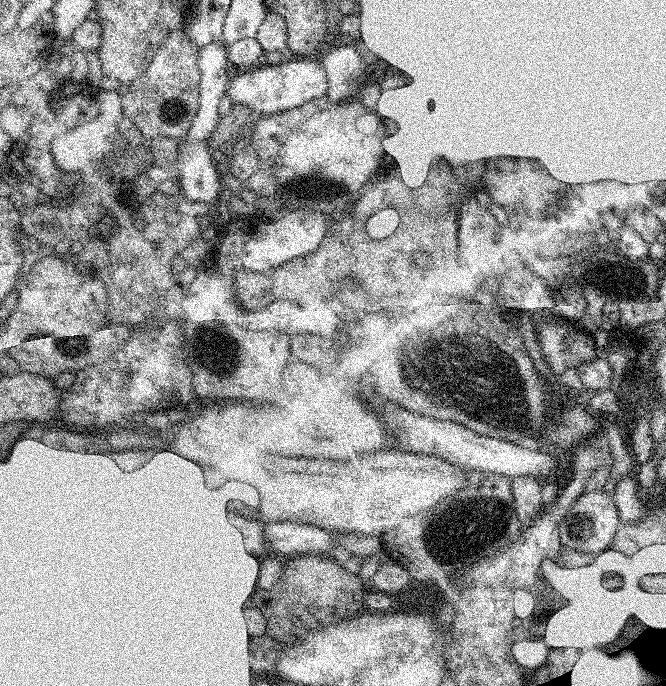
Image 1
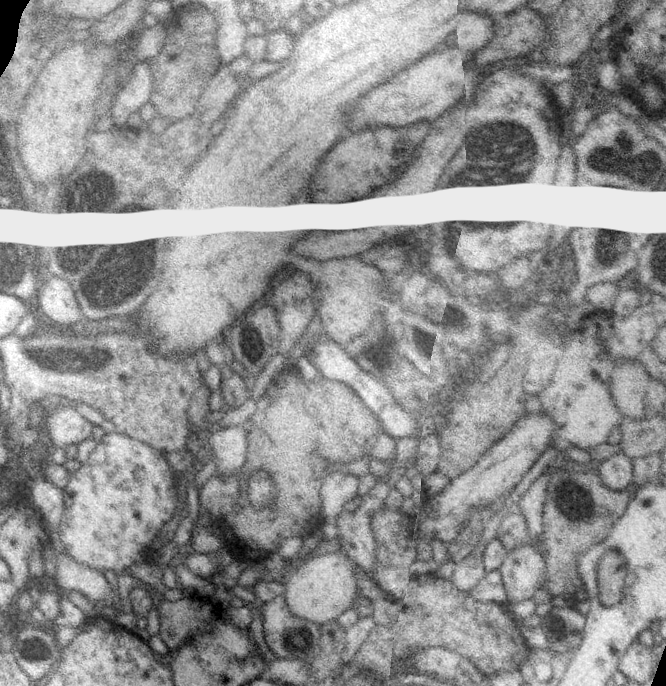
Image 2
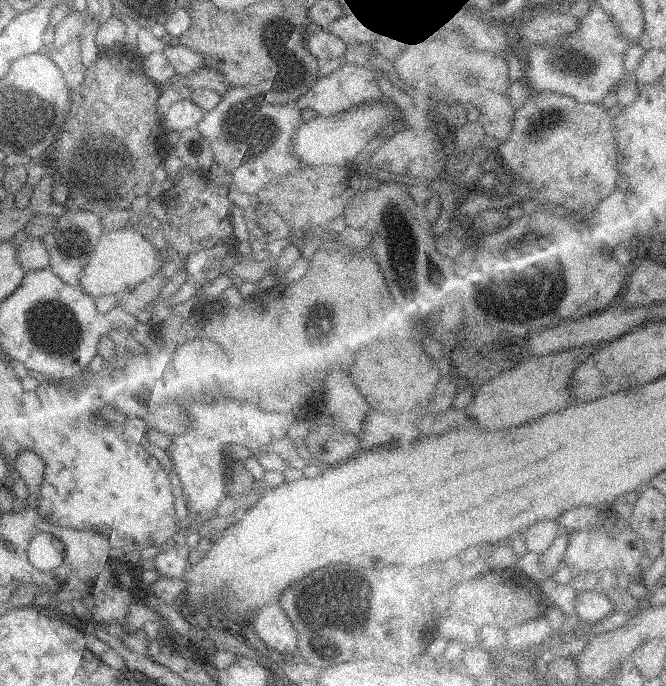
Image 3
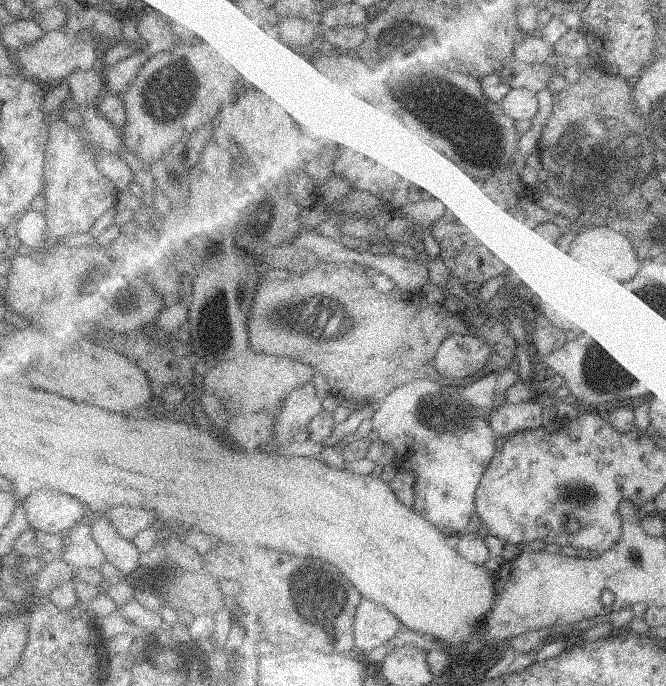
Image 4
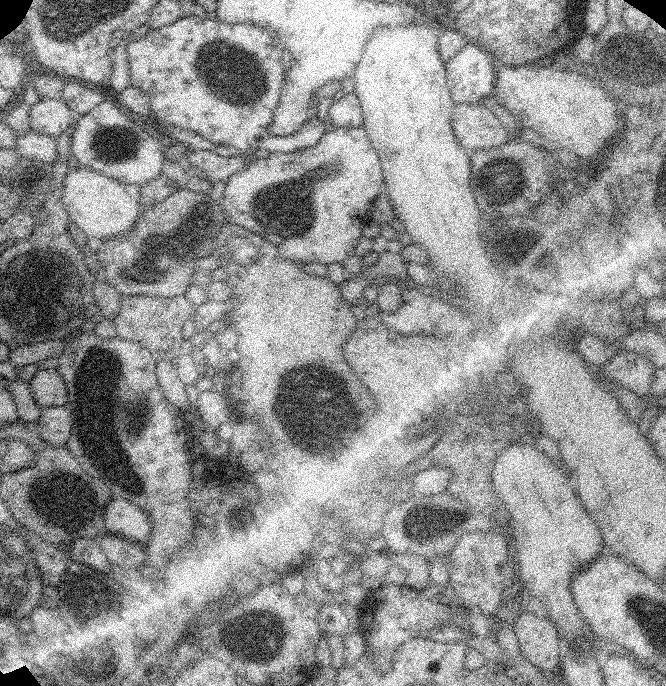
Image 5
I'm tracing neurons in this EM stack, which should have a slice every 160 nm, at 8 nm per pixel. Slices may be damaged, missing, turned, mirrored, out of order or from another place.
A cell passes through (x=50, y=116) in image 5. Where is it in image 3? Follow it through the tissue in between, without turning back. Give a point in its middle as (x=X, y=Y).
(x=0, y=275)

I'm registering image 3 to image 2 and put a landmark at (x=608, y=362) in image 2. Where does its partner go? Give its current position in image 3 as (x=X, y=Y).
(x=429, y=94)

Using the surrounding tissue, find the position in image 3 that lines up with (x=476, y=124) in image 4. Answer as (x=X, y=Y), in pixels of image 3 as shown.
(x=219, y=130)

